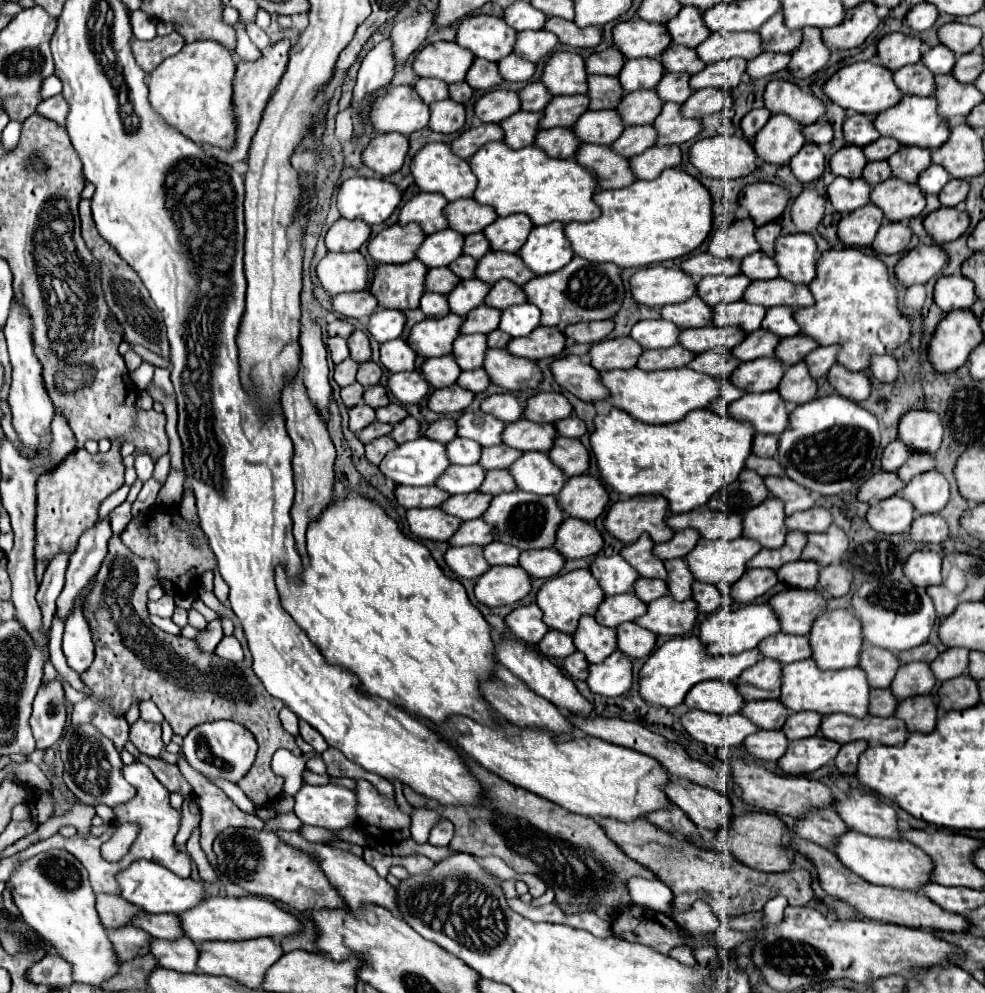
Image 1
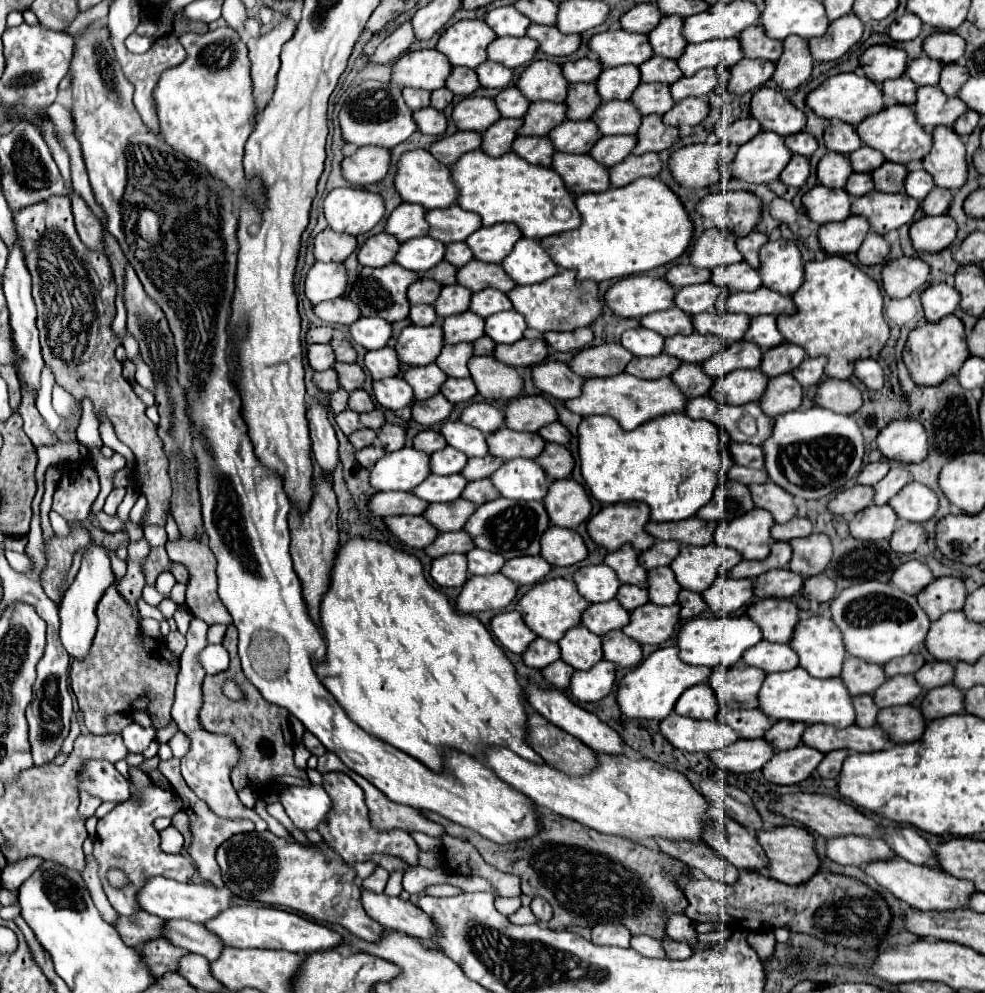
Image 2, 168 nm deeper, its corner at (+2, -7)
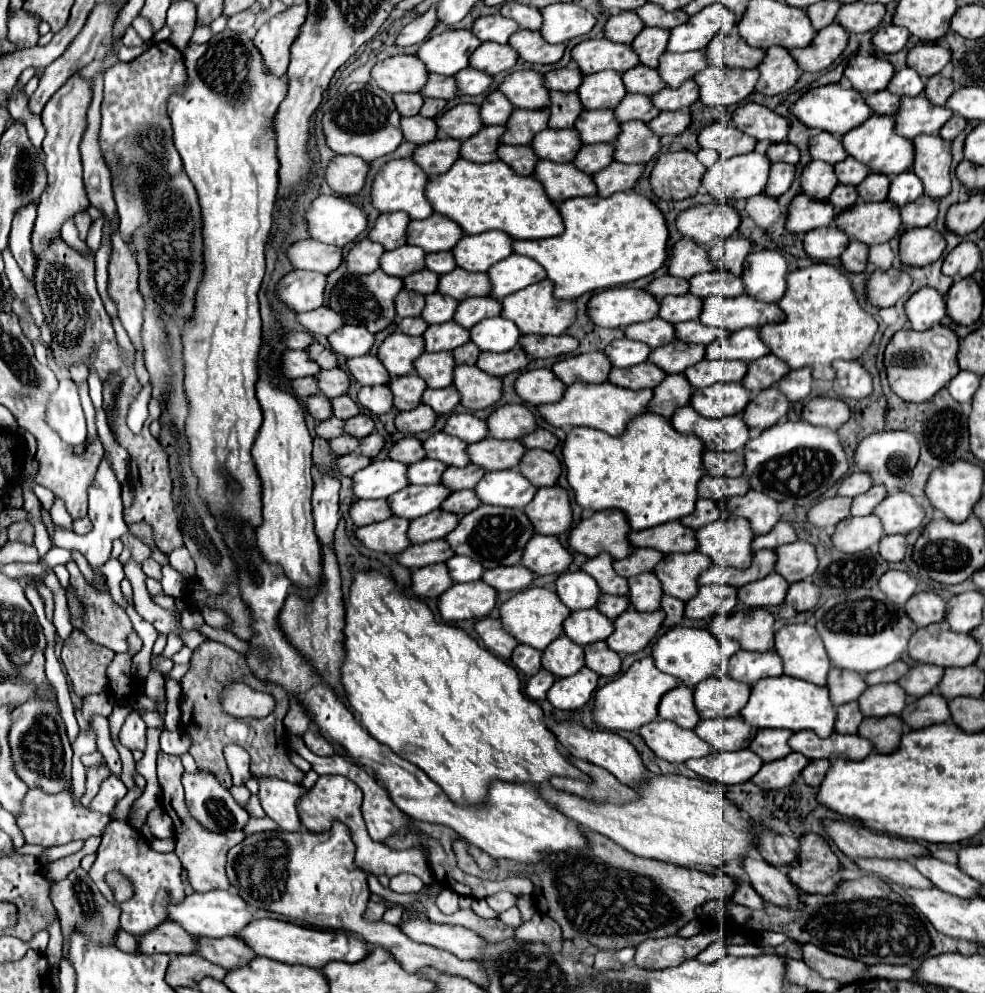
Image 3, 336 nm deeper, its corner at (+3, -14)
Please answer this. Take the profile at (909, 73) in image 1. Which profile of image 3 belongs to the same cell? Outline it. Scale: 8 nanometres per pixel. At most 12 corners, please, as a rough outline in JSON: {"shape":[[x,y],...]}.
{"shape":[[889,90],[869,94],[873,114],[895,116],[901,96]]}

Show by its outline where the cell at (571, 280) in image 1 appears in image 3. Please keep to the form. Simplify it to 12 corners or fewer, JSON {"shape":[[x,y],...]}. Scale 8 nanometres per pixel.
{"shape":[[549,280],[503,302],[521,334],[561,336],[577,320],[575,300],[553,298]]}

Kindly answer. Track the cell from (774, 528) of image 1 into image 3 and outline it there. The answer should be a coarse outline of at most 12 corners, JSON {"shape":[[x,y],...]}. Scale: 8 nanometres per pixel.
{"shape":[[745,518],[697,530],[697,552],[745,570],[755,536]]}

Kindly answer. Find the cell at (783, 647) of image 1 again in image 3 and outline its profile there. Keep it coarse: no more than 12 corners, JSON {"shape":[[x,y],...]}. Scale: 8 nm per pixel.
{"shape":[[775,650],[745,652],[729,661],[731,678],[753,684],[781,676],[783,660]]}

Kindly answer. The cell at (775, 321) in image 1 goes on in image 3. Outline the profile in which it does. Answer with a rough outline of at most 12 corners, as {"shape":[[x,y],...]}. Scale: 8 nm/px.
{"shape":[[759,328],[731,332],[707,346],[709,360],[753,362],[769,354]]}

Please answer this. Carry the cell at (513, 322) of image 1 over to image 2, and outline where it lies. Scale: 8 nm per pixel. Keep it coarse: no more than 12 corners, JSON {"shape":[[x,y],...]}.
{"shape":[[514,309],[486,317],[484,333],[506,345],[522,339],[526,321]]}

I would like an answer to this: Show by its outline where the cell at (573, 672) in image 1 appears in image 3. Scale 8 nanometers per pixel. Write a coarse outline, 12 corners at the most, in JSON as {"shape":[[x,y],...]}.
{"shape":[[539,670],[527,682],[533,700],[545,700],[555,674]]}

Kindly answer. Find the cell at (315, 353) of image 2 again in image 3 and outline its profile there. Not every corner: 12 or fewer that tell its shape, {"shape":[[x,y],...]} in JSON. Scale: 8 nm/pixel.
{"shape":[[305,350],[283,354],[287,378],[315,376],[321,366]]}

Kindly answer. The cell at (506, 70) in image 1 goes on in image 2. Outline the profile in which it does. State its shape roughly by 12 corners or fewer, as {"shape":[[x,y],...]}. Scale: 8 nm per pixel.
{"shape":[[494,61],[476,67],[482,87],[504,89],[512,69]]}

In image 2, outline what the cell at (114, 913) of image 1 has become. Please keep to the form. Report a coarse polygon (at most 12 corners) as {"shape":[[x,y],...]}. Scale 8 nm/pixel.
{"shape":[[146,911],[120,917],[116,929],[138,947],[164,937],[166,921]]}

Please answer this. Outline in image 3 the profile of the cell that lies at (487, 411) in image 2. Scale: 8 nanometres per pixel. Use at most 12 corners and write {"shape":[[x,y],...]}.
{"shape":[[453,414],[443,432],[469,442],[489,434],[475,414]]}

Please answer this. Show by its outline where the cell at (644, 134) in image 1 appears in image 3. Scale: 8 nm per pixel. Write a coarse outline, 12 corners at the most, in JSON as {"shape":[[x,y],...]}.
{"shape":[[587,144],[575,156],[575,166],[597,174],[613,162],[611,144]]}

